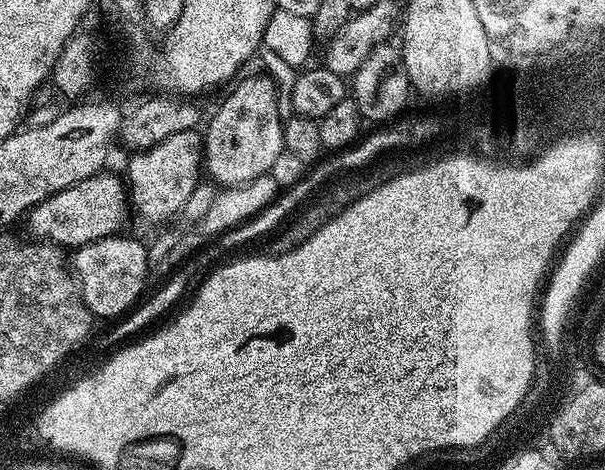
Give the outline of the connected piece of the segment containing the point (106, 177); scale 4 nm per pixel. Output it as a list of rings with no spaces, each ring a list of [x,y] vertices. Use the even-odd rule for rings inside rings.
[[[102,172],[63,192],[55,192],[47,200],[28,211],[29,230],[34,239],[51,242],[62,248],[86,246],[100,238],[112,238],[125,221],[131,218],[131,194],[126,183],[110,172]],[[70,246],[70,247],[69,247]]]

